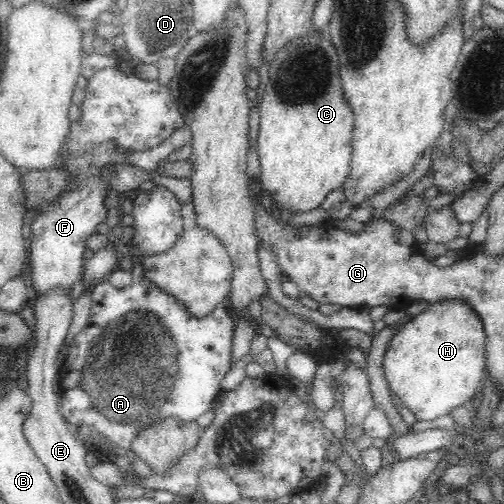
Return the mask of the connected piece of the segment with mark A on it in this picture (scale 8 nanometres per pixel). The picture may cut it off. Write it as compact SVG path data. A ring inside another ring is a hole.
M134 263L131 273L131 283L128 286L120 287L120 290L114 290L114 294L106 294L106 284L100 283L94 288L88 324L78 332L69 344L67 355L62 360L62 366L58 369L56 380L60 414L70 425L70 428L77 434L81 425L89 427L97 431L105 441L127 452L132 451L131 445L138 438L140 430L144 430L146 426L150 426L150 424L154 426L154 424L158 424L158 421L168 418L176 418L182 420L183 423L190 423L190 421L196 421L199 416L211 410L212 400L222 392L220 382L230 367L232 334L237 321L230 315L226 303L218 305L208 316L196 319L186 312L186 307L182 306L182 303L178 303L178 300L172 299L172 296L166 295L166 292L161 291L146 279L142 264Z

